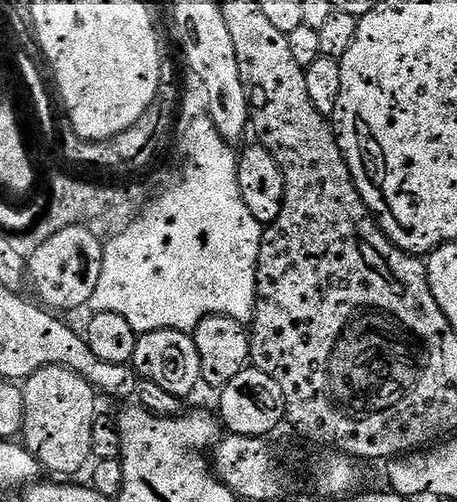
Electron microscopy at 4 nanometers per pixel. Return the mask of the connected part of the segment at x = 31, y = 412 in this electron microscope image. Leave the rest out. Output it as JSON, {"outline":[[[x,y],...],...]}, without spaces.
{"outline":[[[47,365],[23,382],[26,415],[22,444],[35,455],[37,462],[49,469],[49,474],[76,473],[93,460],[91,429],[98,414],[97,390],[86,379],[61,365]]]}

